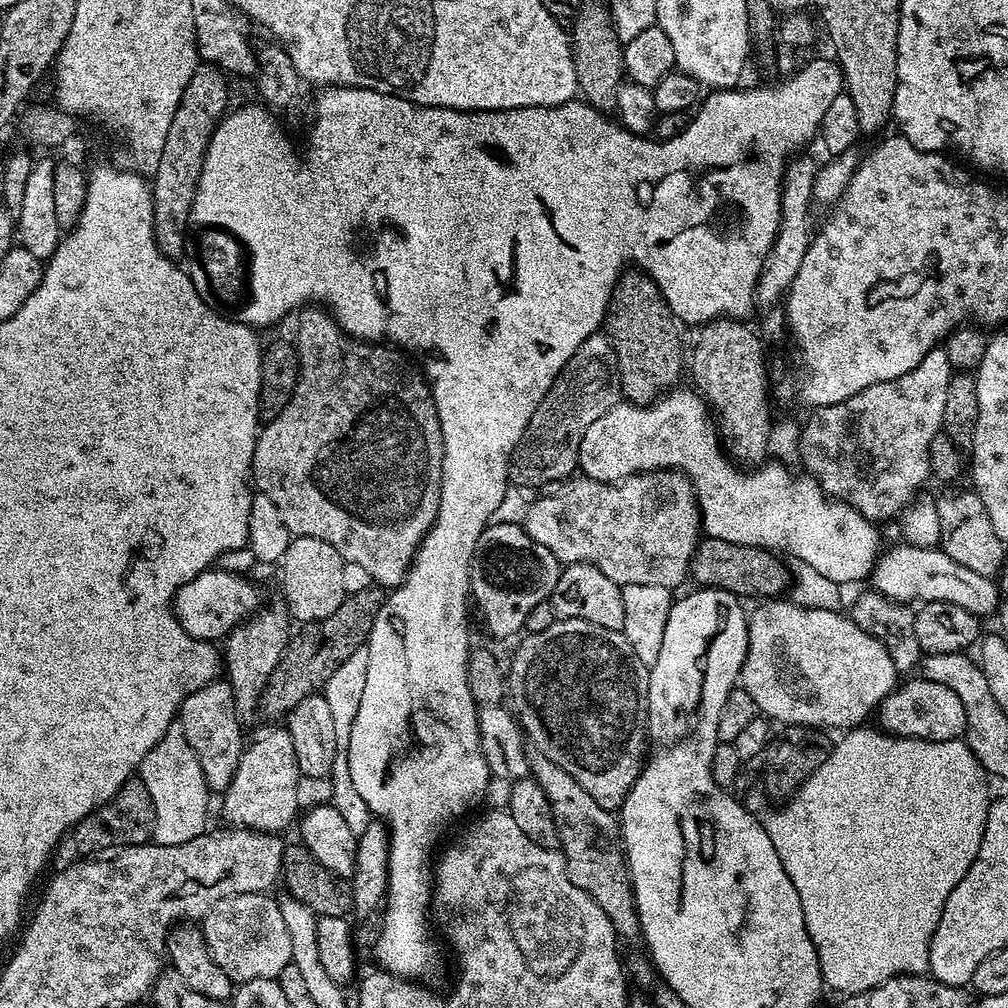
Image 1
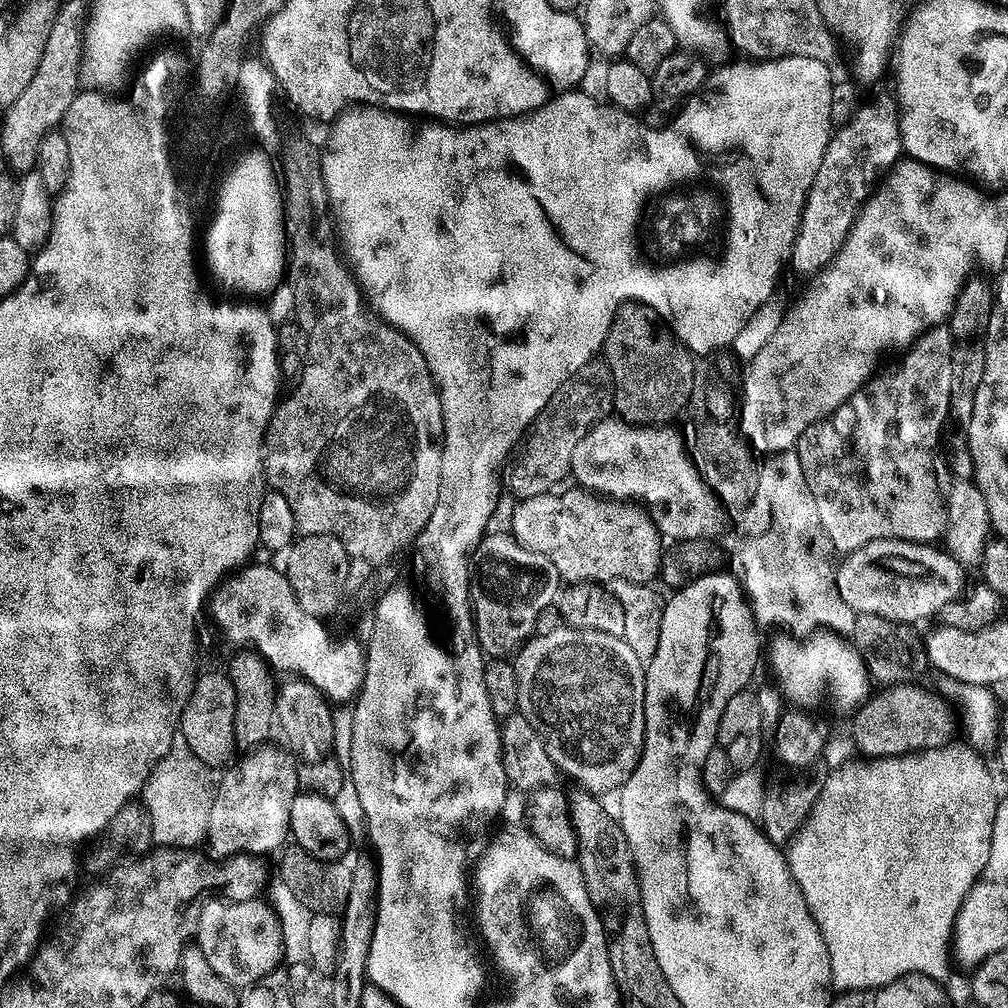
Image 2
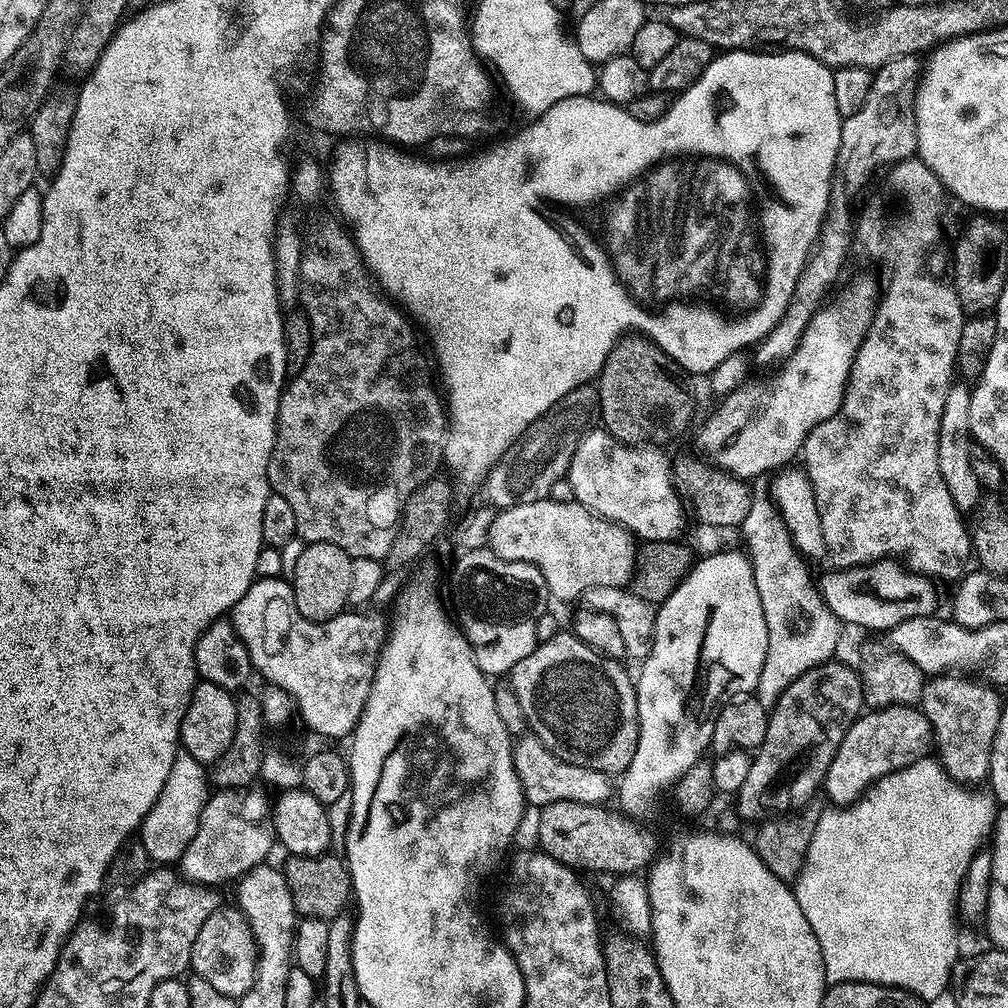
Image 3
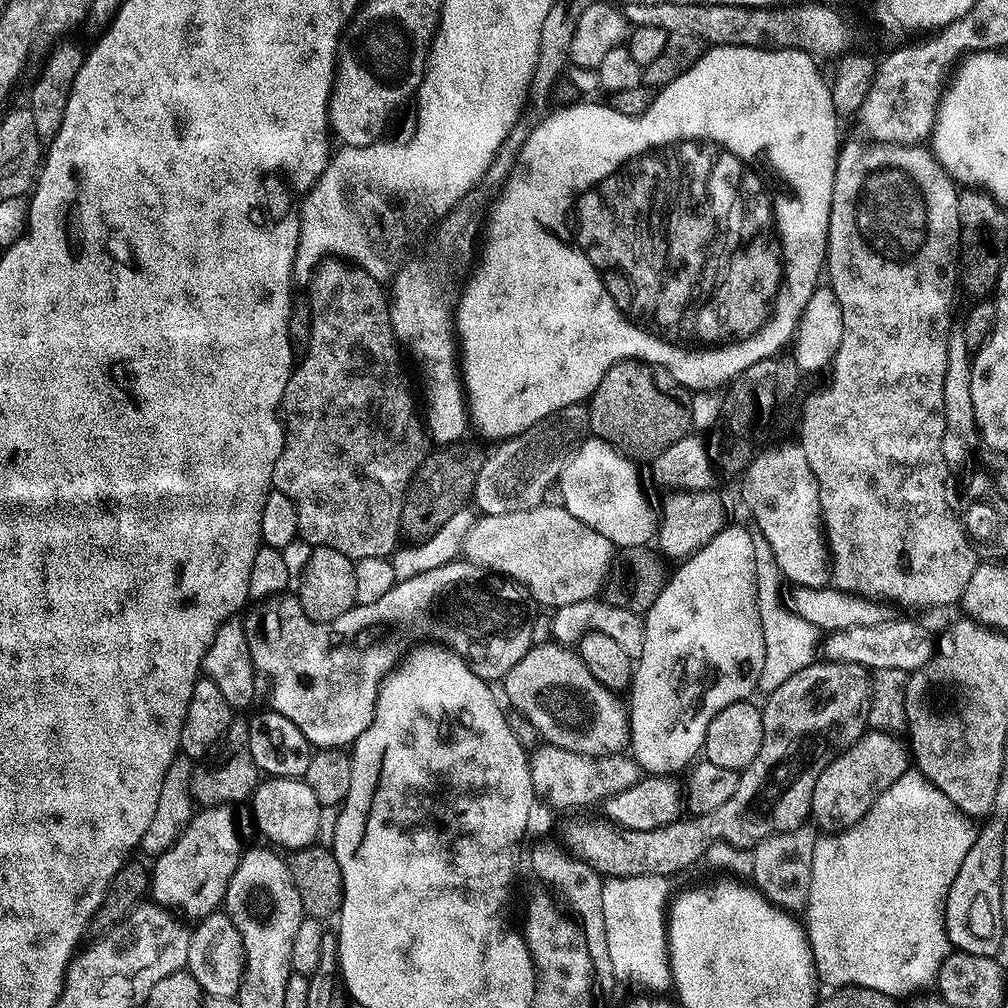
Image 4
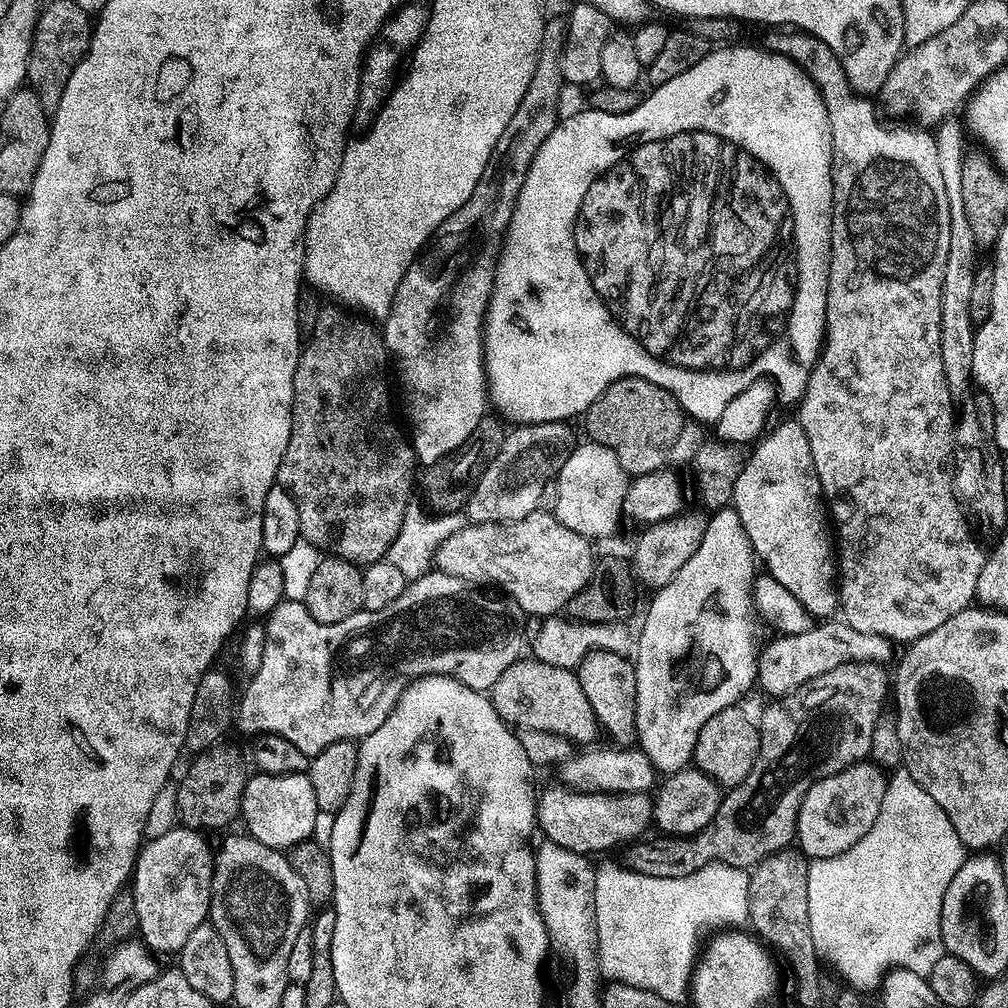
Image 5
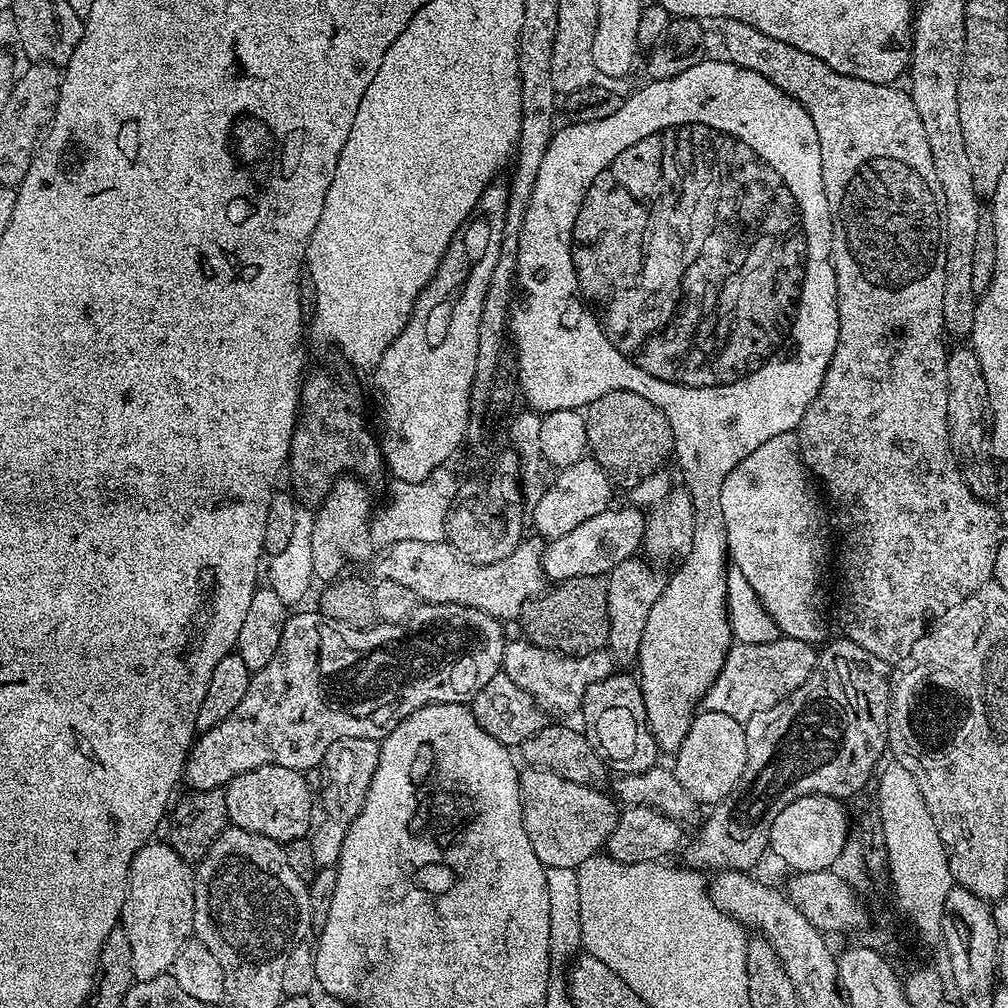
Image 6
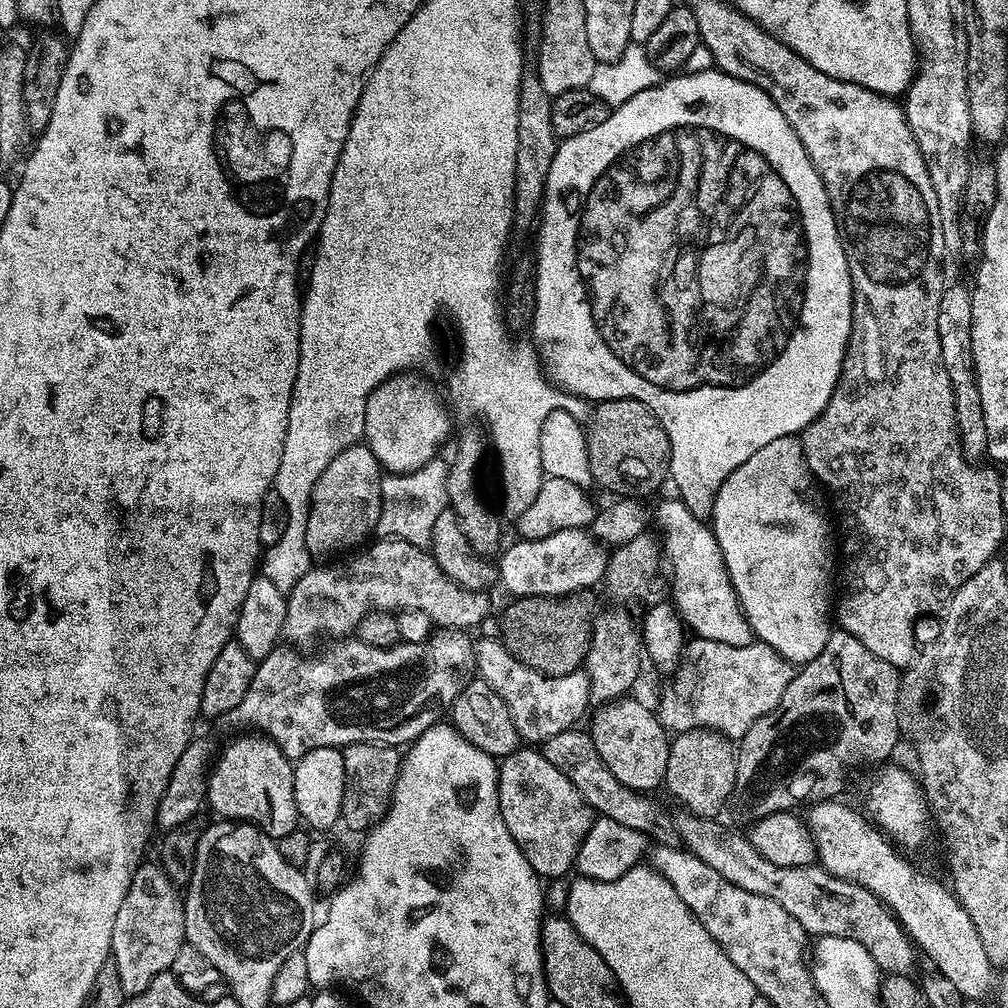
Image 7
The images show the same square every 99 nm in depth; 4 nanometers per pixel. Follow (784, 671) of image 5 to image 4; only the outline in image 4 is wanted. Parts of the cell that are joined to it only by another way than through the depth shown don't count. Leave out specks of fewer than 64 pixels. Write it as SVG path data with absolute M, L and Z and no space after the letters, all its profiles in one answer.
M882 620L829 631L822 640L823 659L833 664L857 664L869 670L897 668L911 674L934 654L934 640L928 637L926 629L904 620Z

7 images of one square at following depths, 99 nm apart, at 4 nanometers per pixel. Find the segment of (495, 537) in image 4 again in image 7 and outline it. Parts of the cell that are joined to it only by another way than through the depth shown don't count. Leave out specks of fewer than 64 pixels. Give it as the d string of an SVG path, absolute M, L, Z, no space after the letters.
M380 538L376 542L377 544L369 543L364 549L369 548L361 556L354 557L349 564L336 564L333 568L313 566L306 574L302 574L298 586L294 586L291 592L287 593L288 604L284 626L287 639L304 640L307 636L322 631L323 628L333 632L333 637L343 637L355 629L357 622L365 613L373 610L391 613L405 608L426 610L426 614L430 614L433 625L461 630L475 629L482 622L482 618L489 616L489 593L484 590L463 588L457 580L451 580L448 573L442 570L442 566L438 566L431 551L412 545L408 541L393 538Z

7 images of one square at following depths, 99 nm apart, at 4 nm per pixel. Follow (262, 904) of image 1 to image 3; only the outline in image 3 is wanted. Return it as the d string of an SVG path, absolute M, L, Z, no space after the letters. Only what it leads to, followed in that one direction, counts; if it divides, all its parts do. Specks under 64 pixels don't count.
M239 907L217 908L206 918L202 924L202 929L198 932L194 942L194 950L191 952L190 968L194 973L200 968L200 960L208 964L208 972L212 972L212 983L214 990L220 994L226 994L233 998L239 998L250 990L250 986L256 977L256 961L258 953L256 941L252 937L252 932L248 929L248 924L244 921Z

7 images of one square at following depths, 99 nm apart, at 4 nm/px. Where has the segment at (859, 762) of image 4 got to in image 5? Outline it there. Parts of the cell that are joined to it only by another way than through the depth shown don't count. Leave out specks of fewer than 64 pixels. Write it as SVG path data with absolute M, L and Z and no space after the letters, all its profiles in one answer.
M861 762L830 778L822 778L806 790L796 819L795 843L809 861L834 858L854 842L858 842L874 826L878 810L882 810L882 798L888 785L885 773L871 762Z

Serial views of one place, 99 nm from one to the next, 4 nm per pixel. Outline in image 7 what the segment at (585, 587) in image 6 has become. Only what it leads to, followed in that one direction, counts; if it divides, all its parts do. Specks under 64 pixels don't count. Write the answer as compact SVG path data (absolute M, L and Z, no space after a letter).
M588 590L566 593L562 596L521 596L502 612L503 642L518 659L546 676L565 676L577 671L587 661L592 641L592 621L597 615L596 600Z

